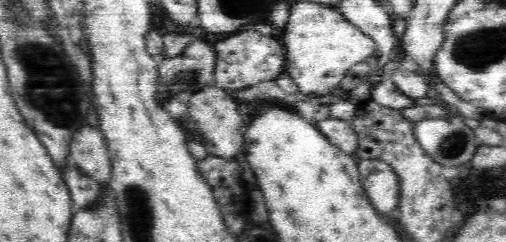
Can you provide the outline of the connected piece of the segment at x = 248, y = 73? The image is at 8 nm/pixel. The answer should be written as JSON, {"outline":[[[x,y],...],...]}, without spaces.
{"outline":[[[253,29],[239,31],[231,37],[223,37],[216,43],[218,59],[215,62],[214,83],[227,91],[241,91],[261,81],[275,79],[283,73],[285,67],[284,45],[272,36],[263,35]]]}

